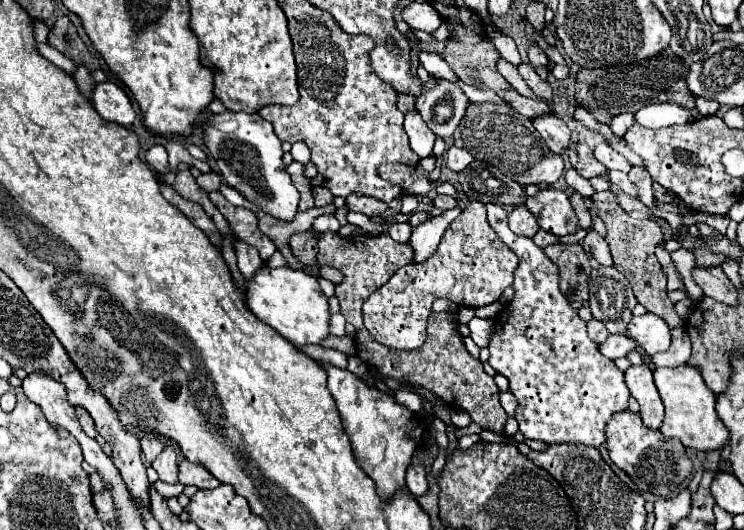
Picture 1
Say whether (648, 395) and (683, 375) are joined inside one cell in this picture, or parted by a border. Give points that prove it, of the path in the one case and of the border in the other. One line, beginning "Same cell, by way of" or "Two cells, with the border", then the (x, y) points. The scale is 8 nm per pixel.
Two cells, with the border (653, 372), (655, 385), (656, 388), (659, 390), (659, 395), (661, 396), (664, 405), (664, 419), (663, 424), (660, 426), (660, 430)

